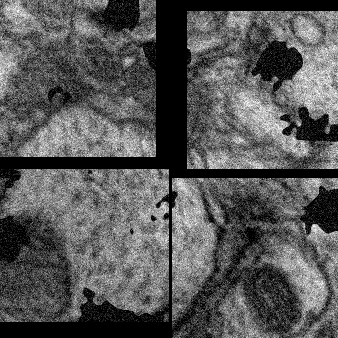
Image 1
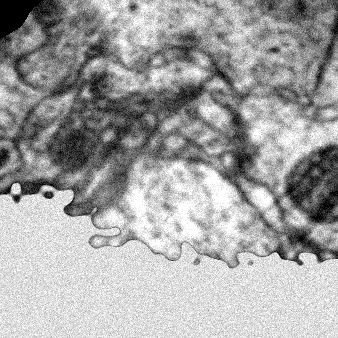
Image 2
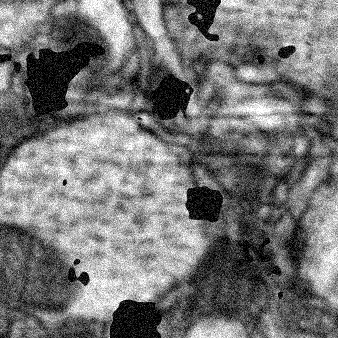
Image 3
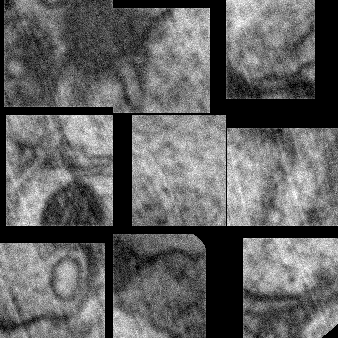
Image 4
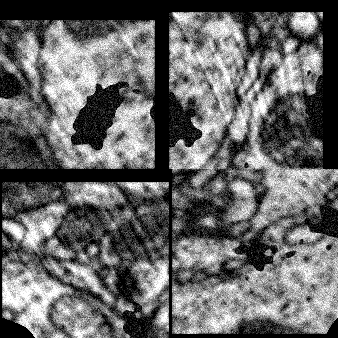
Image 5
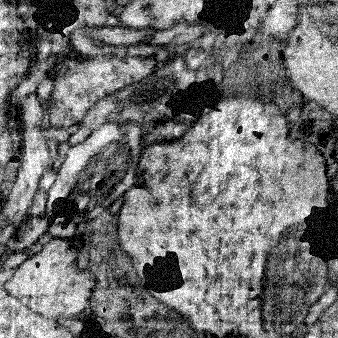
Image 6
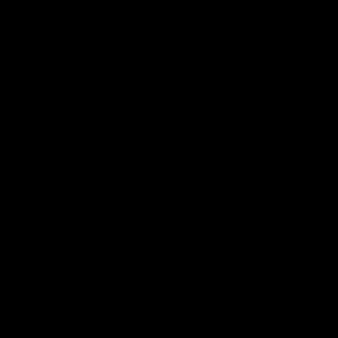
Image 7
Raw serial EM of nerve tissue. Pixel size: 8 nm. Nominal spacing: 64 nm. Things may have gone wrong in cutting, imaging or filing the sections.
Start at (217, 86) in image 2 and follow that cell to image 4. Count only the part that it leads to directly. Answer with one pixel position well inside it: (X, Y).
(57, 215)

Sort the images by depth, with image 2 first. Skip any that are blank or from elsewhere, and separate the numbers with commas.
2, 5, 4, 1, 3, 6

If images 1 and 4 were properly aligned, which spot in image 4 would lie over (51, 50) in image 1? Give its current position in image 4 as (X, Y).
(69, 4)

